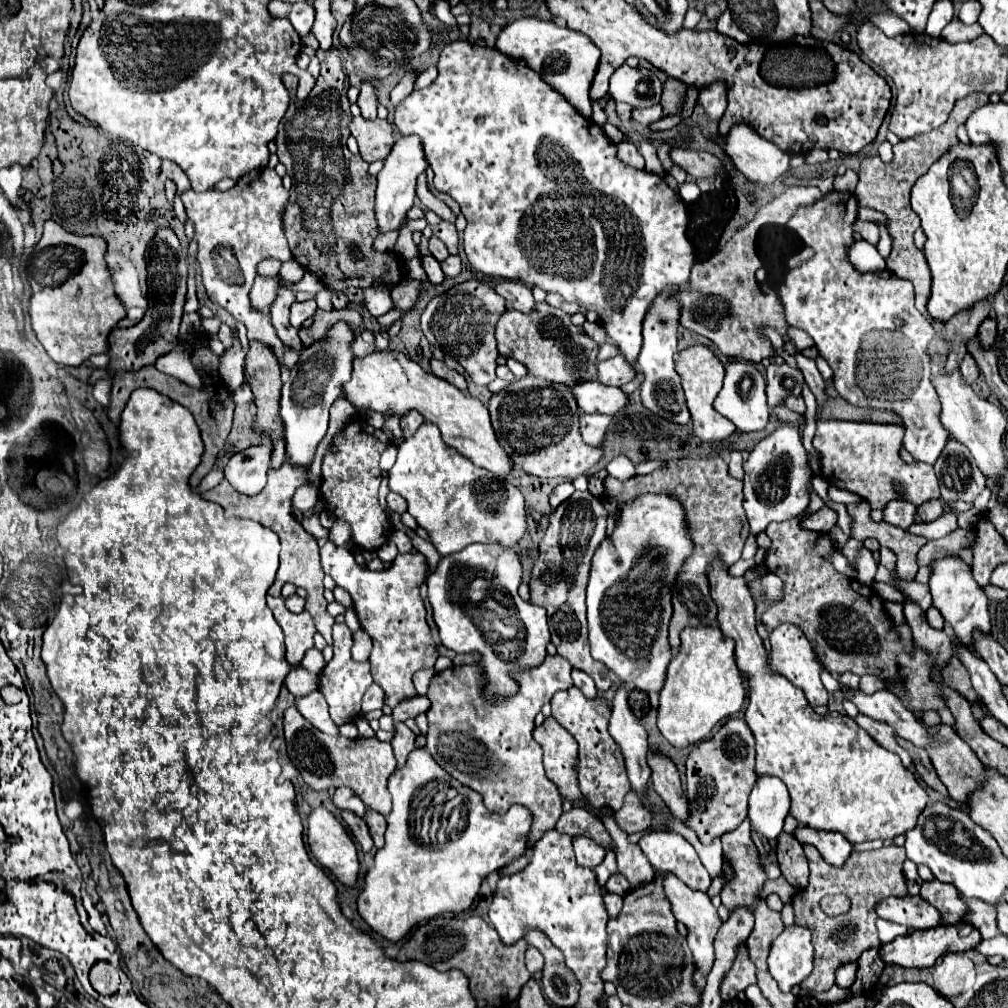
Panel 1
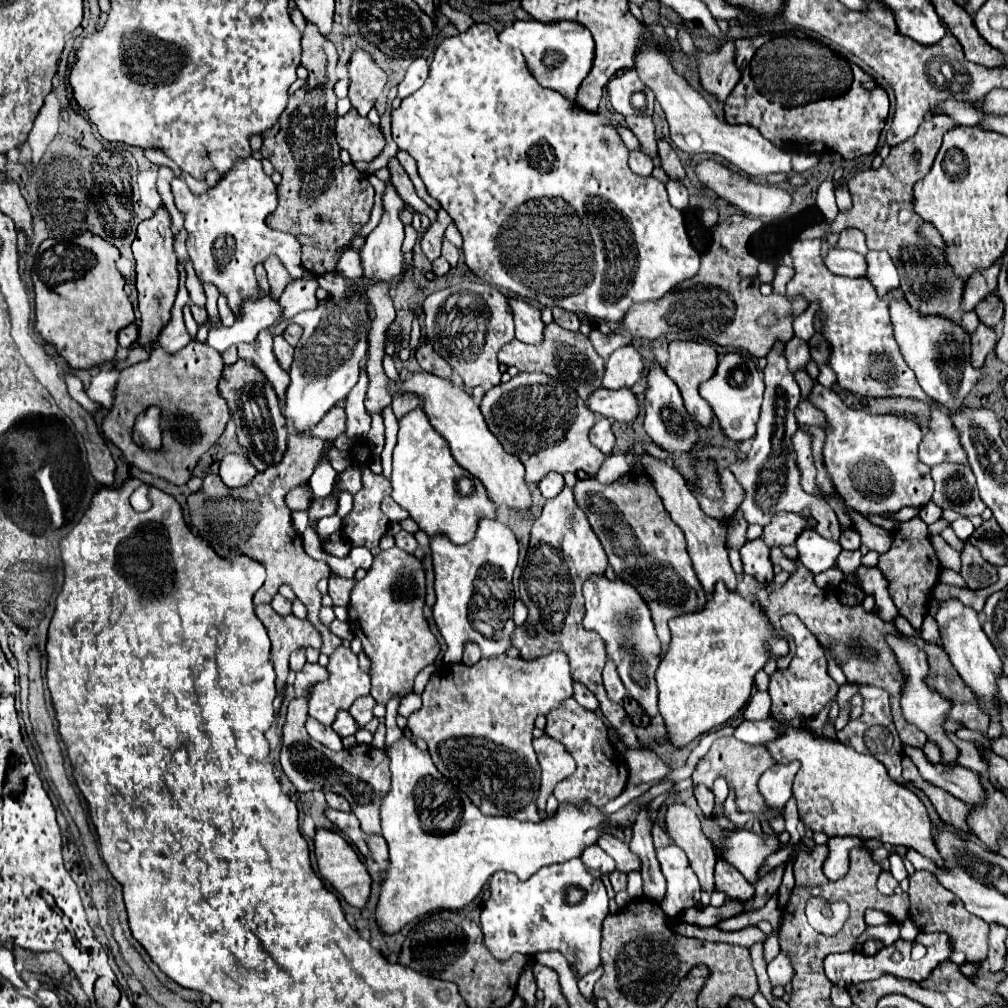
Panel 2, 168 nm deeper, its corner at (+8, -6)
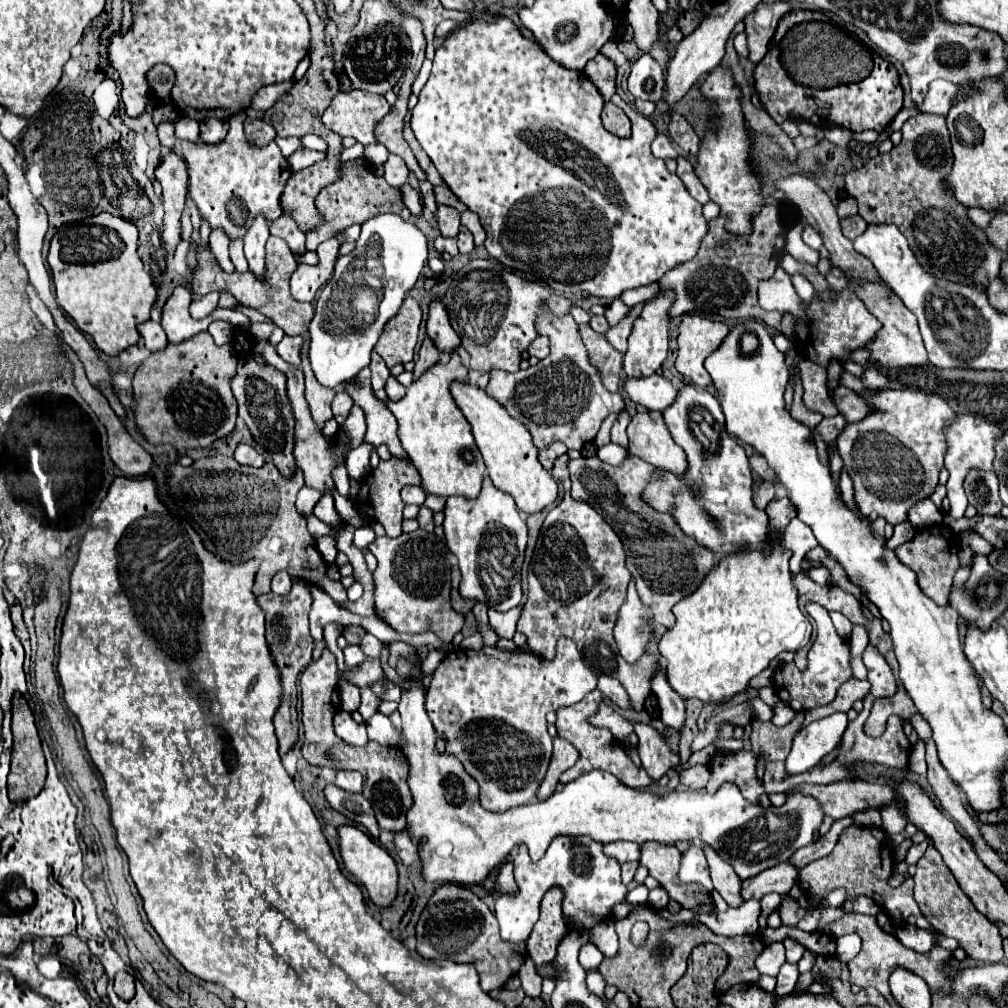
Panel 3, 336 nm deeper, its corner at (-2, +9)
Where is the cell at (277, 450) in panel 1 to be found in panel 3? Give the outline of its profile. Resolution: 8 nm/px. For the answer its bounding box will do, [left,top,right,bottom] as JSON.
[231,355,295,477]

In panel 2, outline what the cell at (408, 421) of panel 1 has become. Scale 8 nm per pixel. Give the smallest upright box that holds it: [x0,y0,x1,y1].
[393,392,421,418]

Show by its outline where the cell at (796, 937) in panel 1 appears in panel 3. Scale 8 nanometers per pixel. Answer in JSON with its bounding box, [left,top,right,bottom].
[783,939,805,963]

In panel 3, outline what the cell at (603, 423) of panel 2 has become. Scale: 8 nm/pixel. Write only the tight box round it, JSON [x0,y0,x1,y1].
[611,411,631,447]

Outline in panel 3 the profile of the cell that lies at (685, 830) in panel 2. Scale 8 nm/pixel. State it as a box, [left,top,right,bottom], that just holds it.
[703,845,743,907]

